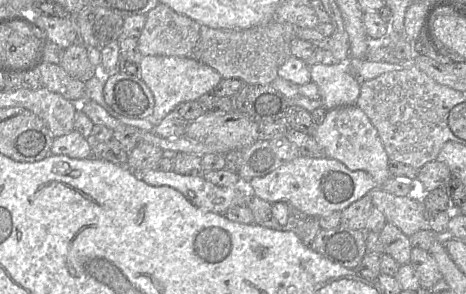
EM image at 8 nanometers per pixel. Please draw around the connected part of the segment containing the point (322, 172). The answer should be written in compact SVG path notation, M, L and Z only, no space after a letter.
M301 155L265 176L250 179L248 183L254 195L260 199L270 203L287 202L304 214L315 217L342 211L377 187L396 196L410 196L417 191L417 185L407 178L390 177L378 186L367 172L352 171L338 160L328 157L309 158Z

